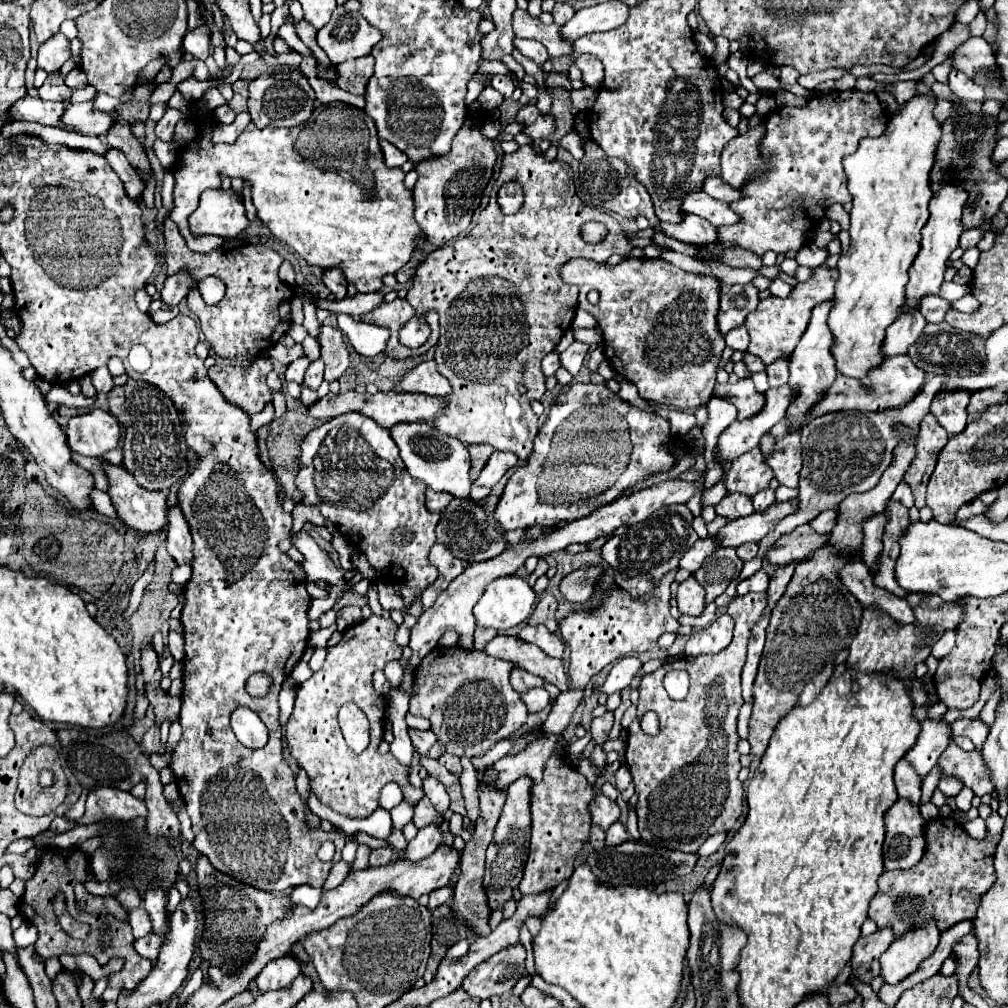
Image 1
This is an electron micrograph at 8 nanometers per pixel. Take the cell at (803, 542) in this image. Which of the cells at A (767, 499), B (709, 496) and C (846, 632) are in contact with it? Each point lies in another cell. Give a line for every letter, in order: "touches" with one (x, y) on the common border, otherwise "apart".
A: apart
B: apart
C: touches (814, 551)

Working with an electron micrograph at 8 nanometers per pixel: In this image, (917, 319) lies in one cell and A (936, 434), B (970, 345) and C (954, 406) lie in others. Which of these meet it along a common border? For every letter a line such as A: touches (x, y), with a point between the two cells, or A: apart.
A: apart
B: touches (917, 339)
C: apart

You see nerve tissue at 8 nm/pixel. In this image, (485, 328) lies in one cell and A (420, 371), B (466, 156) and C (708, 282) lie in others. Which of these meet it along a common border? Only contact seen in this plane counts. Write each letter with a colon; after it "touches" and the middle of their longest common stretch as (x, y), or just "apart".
A: touches (445, 377)
B: touches (448, 242)
C: touches (575, 284)

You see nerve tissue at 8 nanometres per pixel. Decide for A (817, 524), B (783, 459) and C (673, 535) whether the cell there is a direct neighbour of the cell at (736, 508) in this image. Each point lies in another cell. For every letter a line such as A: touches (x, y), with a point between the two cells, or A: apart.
A: apart
B: apart
C: apart

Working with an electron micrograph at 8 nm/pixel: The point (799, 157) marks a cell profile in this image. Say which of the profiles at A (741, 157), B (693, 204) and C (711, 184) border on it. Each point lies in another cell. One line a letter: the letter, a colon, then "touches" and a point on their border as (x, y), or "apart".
A: touches (759, 155)
B: touches (735, 213)
C: touches (737, 199)

